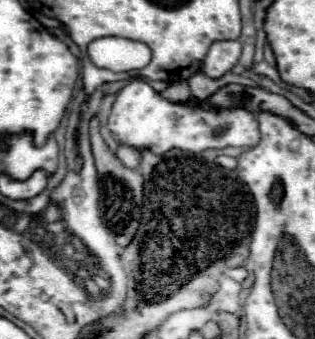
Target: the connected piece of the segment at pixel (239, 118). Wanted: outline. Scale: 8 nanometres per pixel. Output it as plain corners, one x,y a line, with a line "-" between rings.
141,79
127,83
117,93
107,127
121,143
147,149
157,155
175,147
189,153
201,153
205,149
221,149
227,145
255,147
259,143
259,123
253,113
241,109
217,111
203,101
191,105
169,103

